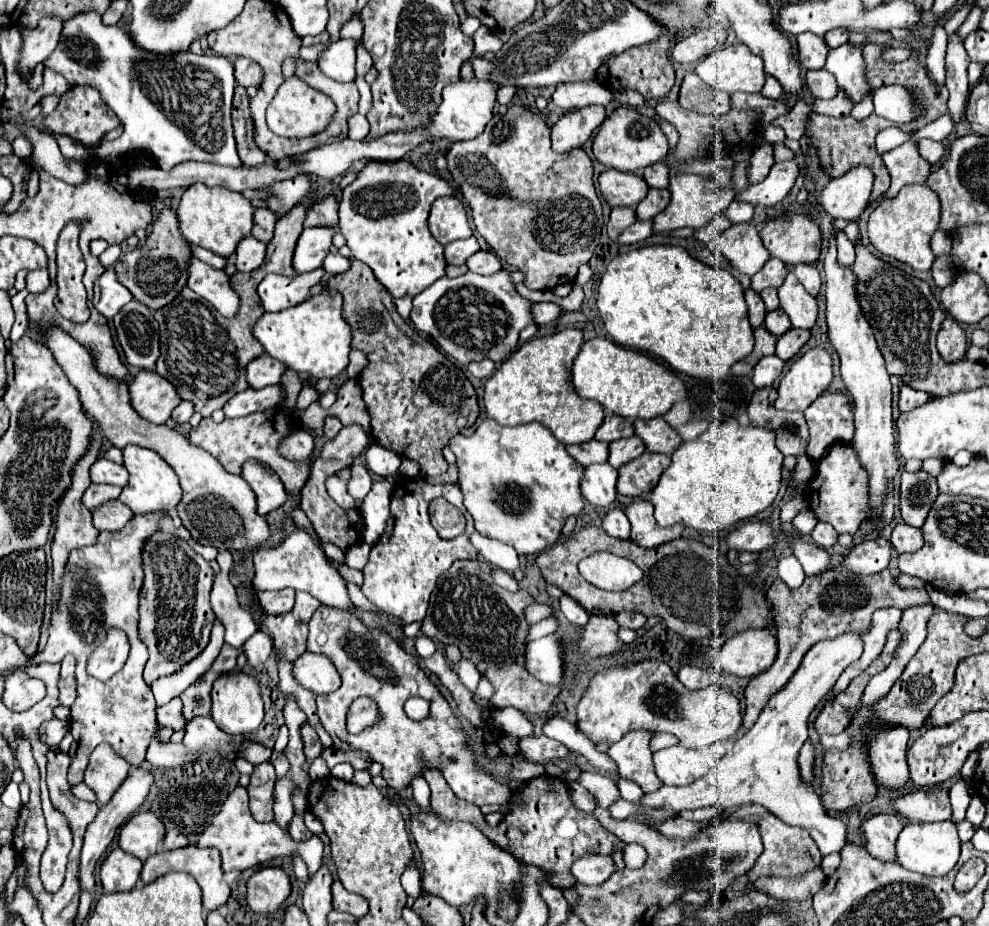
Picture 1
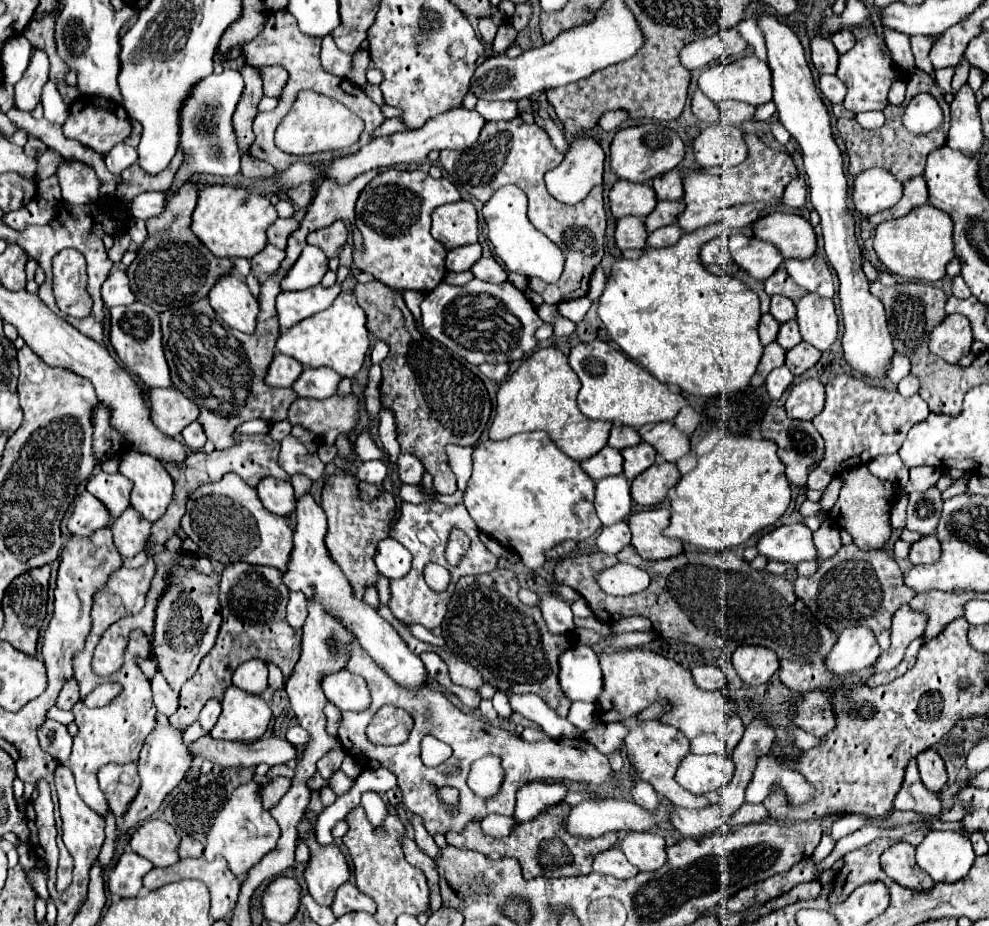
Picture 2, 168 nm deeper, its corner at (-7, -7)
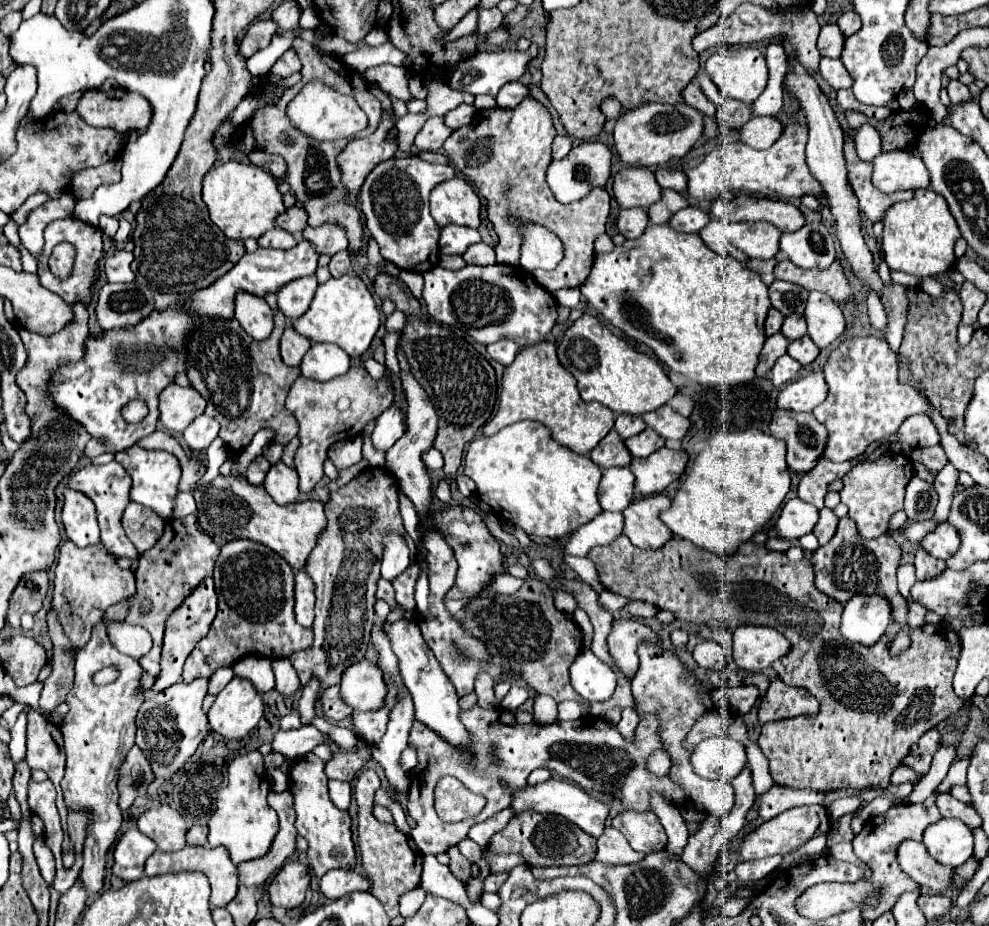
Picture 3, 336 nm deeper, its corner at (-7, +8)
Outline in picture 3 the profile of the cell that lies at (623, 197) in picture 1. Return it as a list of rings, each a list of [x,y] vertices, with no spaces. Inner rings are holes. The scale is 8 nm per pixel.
[[[625,167],[613,179],[615,201],[619,203],[621,209],[625,207],[649,209],[653,203],[661,199],[661,187],[655,181],[655,173],[647,167],[645,169]]]

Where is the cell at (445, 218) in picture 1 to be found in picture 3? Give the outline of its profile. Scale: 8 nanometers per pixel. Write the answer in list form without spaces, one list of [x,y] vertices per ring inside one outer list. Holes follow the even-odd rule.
[[[453,177],[449,181],[439,183],[431,191],[431,217],[439,227],[445,225],[465,225],[479,227],[481,225],[481,201],[475,189],[461,177]]]

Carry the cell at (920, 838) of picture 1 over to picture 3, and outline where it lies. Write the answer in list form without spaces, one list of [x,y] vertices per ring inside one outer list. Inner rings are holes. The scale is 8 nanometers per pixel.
[[[941,819],[925,829],[923,843],[939,863],[959,867],[973,855],[971,829],[959,819]]]

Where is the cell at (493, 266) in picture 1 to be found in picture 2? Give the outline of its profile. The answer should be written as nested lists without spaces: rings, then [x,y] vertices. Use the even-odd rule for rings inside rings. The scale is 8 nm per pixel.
[[[481,258],[481,260],[477,260],[473,264],[471,272],[475,274],[475,278],[485,280],[485,282],[493,282],[493,284],[499,284],[499,282],[507,280],[505,268],[499,262],[495,262],[493,258]]]

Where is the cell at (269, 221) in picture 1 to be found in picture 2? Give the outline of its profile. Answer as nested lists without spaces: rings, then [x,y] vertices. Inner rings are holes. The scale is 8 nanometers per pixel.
[[[277,218],[269,228],[267,228],[267,240],[269,240],[269,244],[273,244],[273,246],[277,246],[277,248],[285,248],[285,244],[287,244],[287,236],[291,234],[291,232],[295,232],[297,230],[297,226],[299,226],[299,222],[295,220],[295,218]]]

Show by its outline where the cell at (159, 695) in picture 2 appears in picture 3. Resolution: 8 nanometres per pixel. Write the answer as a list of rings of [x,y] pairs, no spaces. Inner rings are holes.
[[[187,515],[183,519],[175,519],[175,521],[167,521],[165,525],[165,533],[161,537],[161,541],[157,541],[157,545],[149,551],[145,551],[139,557],[139,567],[135,571],[135,579],[137,579],[137,591],[129,597],[129,611],[125,617],[125,623],[129,625],[139,625],[145,627],[151,637],[153,637],[153,647],[147,655],[143,655],[139,659],[141,667],[145,671],[149,671],[153,677],[157,677],[159,673],[159,657],[161,657],[161,643],[163,643],[163,631],[165,631],[165,621],[169,617],[169,613],[173,613],[173,609],[181,607],[181,601],[185,601],[185,597],[205,579],[213,575],[213,565],[217,561],[219,555],[219,545],[213,543],[213,539],[209,535],[205,535],[199,525],[197,525],[197,517],[195,515]],[[147,589],[157,589],[157,593],[153,593],[153,601],[155,607],[151,613],[141,615],[139,613],[139,603],[143,601],[143,597],[147,595]]]

